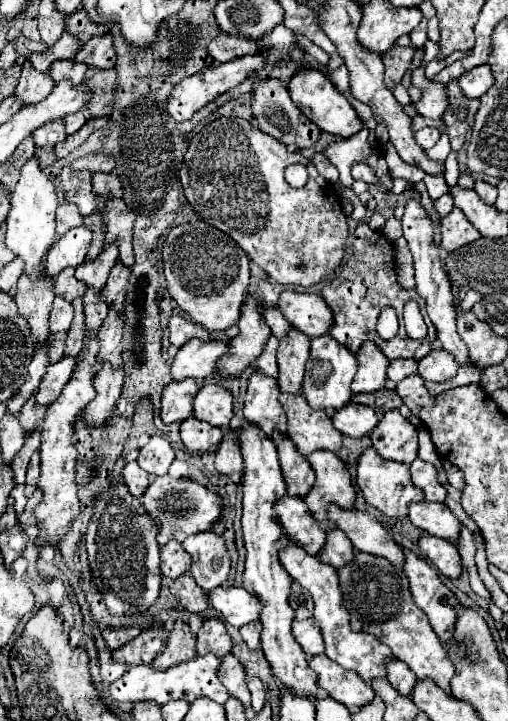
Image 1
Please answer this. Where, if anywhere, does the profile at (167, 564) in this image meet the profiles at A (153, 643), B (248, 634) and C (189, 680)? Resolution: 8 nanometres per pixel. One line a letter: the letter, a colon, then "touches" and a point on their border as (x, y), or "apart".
A: apart
B: apart
C: apart

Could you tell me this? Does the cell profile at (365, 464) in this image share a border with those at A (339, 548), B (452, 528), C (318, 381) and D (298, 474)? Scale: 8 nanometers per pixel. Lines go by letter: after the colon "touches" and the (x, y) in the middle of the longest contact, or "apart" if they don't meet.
A: apart
B: touches (410, 504)
C: apart
D: apart

